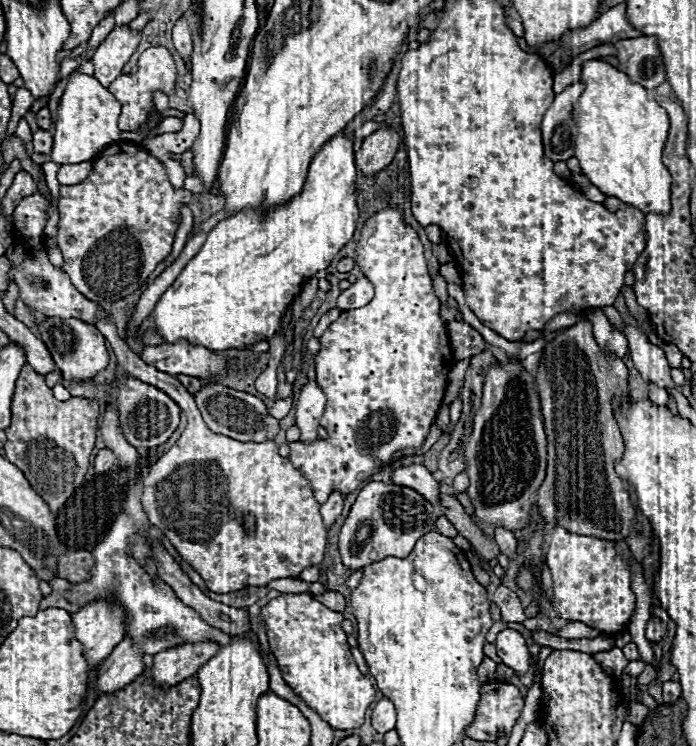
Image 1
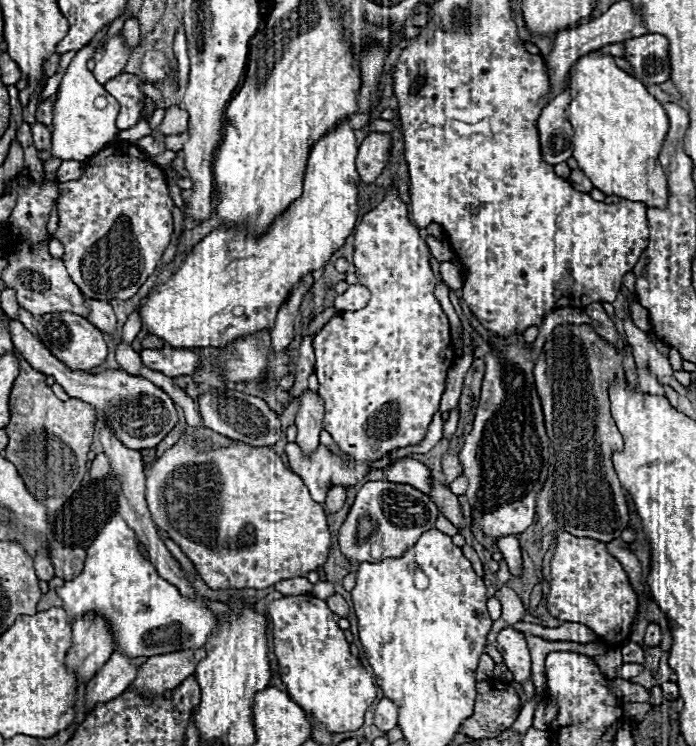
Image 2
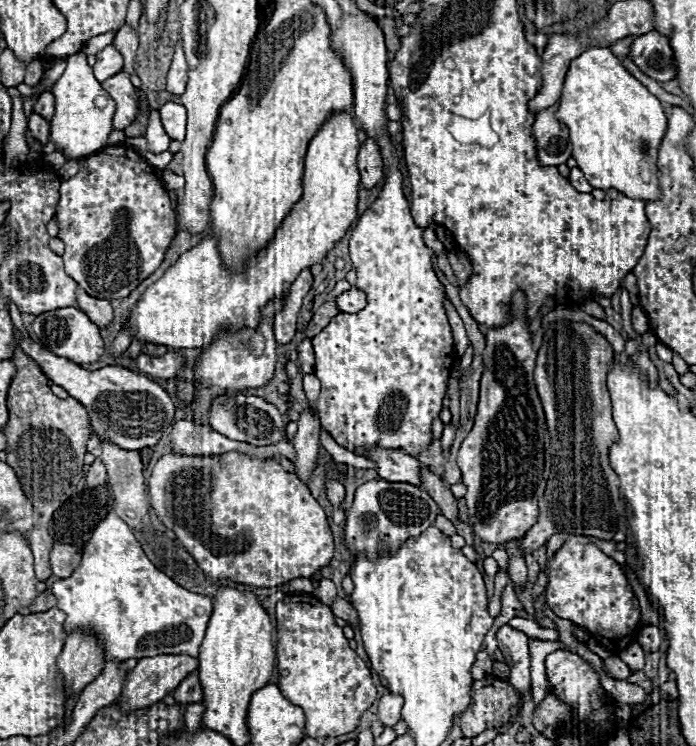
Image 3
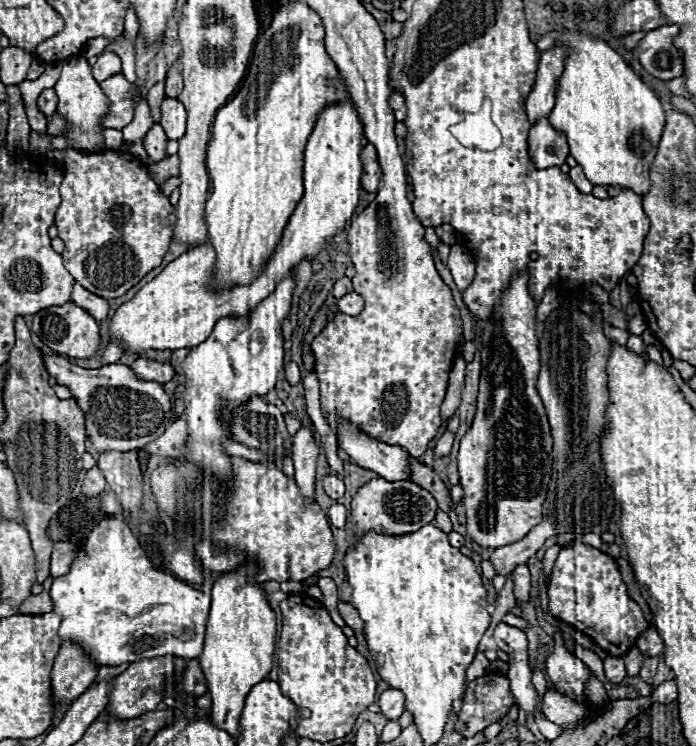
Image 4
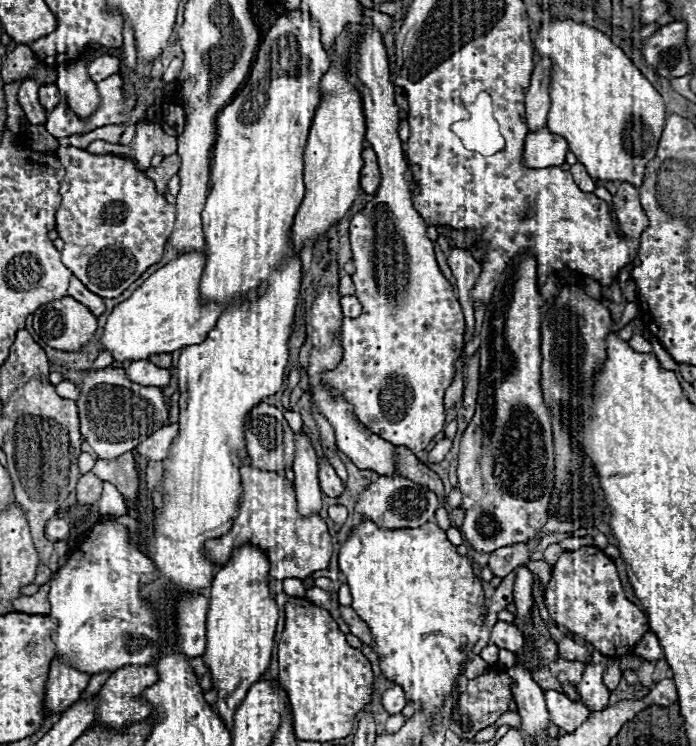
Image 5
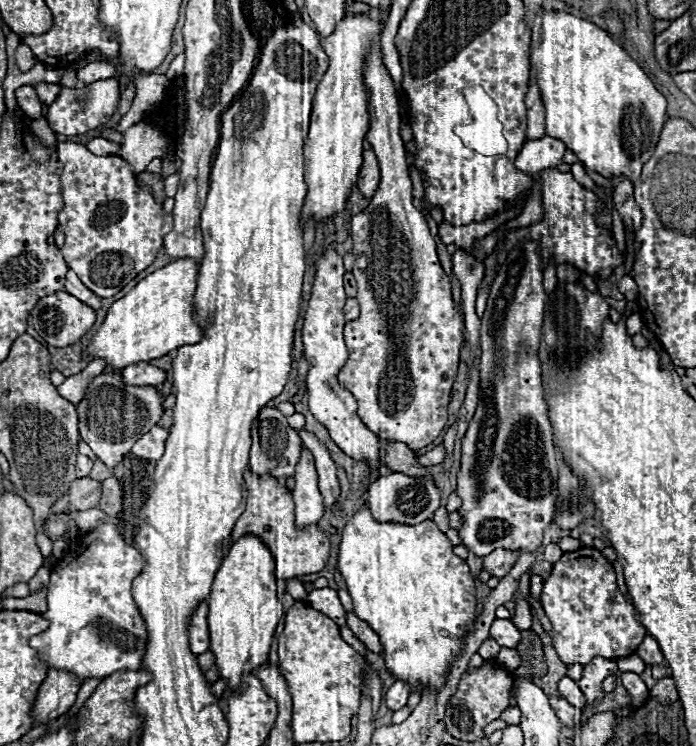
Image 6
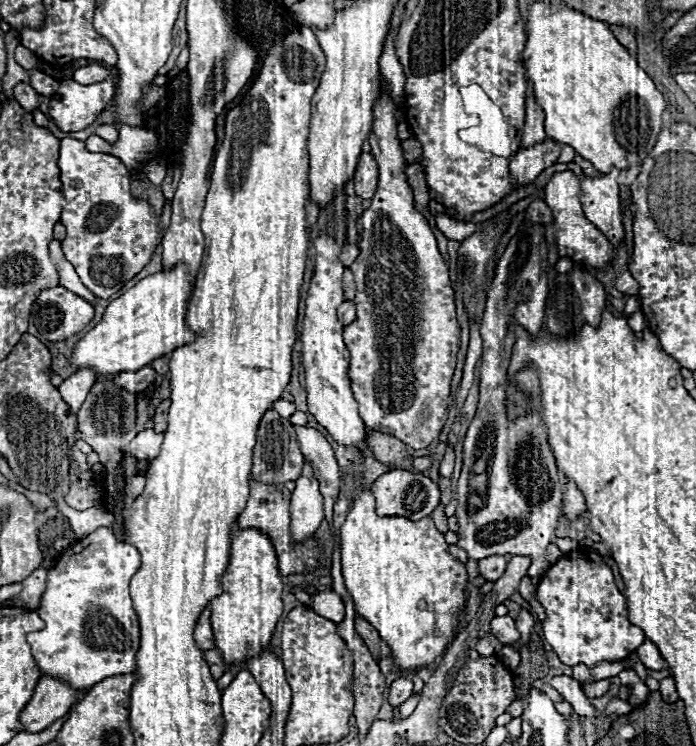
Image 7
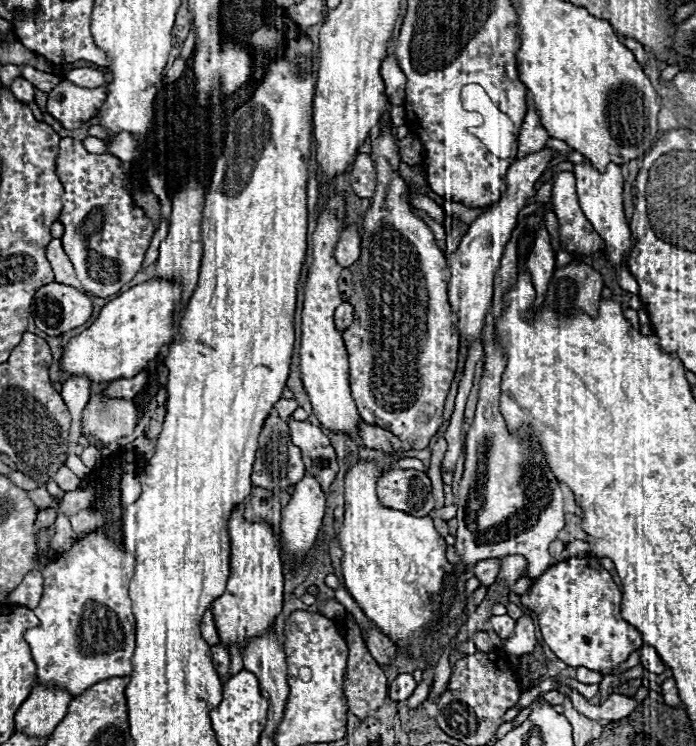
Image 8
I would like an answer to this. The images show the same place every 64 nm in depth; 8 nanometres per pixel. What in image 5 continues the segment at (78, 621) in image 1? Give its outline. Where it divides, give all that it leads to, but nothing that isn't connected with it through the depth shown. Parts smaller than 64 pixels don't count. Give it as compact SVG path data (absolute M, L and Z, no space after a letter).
M52 662L44 694L44 712L46 714L66 712L70 706L74 706L74 702L78 702L88 680L90 674L70 670L70 666L62 666L62 662Z

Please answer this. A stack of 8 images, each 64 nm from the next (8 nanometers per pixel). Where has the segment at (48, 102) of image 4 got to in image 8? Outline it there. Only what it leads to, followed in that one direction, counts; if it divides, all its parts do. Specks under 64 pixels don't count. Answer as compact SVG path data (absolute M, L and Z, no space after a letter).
M18 64L18 68L20 68L22 76L24 76L30 84L34 84L34 88L38 88L38 90L42 90L42 92L50 92L54 86L60 84L60 78L58 78L58 76L46 74L46 72L40 72L40 70L34 70L34 68L28 66L28 64Z

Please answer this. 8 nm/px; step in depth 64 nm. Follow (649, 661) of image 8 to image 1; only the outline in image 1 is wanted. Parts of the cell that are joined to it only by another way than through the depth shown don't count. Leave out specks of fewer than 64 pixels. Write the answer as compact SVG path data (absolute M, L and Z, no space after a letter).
M650 618L650 622L646 624L646 638L650 642L658 642L664 634L666 634L666 626L658 618Z

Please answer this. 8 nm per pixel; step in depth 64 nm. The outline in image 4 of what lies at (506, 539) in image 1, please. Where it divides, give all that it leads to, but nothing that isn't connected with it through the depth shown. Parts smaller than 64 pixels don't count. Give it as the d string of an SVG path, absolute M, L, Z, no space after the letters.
M526 564L516 566L514 572L512 572L512 578L514 578L514 596L516 596L518 606L522 608L528 602L528 594L530 594L530 572L528 572L528 566Z

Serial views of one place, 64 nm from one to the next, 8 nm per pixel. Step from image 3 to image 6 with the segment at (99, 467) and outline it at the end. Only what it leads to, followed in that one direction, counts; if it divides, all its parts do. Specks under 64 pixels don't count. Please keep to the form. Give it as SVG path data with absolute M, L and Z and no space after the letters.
M90 476L78 478L70 484L68 500L76 510L88 510L88 508L98 506L100 496L102 496L102 484L92 480Z

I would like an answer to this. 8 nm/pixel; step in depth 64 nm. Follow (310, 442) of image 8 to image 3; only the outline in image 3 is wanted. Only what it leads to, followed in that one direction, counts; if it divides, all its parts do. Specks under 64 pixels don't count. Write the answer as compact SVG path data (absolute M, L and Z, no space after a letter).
M328 480L326 482L326 494L328 494L328 500L332 504L340 504L344 500L344 484L338 480Z

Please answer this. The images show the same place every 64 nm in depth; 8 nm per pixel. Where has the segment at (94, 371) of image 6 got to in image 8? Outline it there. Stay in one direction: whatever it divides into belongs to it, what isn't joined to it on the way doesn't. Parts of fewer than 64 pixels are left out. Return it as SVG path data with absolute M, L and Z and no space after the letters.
M70 378L62 384L62 392L60 392L62 400L68 406L70 412L70 436L68 436L68 454L72 452L72 448L76 446L78 438L80 438L80 420L82 420L82 410L88 404L90 398L90 380L88 378Z

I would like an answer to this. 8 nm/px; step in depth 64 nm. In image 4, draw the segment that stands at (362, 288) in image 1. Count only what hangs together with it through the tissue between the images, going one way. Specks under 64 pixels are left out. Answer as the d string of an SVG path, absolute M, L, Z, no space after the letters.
M350 292L350 294L344 294L340 300L338 300L338 308L342 314L348 314L348 316L358 316L364 308L364 302L362 302L362 296L356 294L356 292Z

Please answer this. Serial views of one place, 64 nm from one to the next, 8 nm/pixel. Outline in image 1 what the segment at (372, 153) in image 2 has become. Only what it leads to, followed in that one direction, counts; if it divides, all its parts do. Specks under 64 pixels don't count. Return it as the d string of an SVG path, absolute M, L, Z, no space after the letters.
M390 126L376 130L368 138L364 138L362 148L356 152L356 166L364 176L374 176L392 162L398 146L400 134L396 130L392 130Z

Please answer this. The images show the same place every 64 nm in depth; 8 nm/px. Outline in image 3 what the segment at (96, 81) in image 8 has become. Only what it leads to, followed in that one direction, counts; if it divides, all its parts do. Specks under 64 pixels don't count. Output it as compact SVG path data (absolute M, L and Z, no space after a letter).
M112 44L106 46L104 50L100 50L100 52L96 54L96 60L98 60L98 62L94 64L94 76L96 76L98 82L104 82L104 80L108 80L110 76L122 72L124 60L122 60L122 56L118 54L118 50L116 50Z

